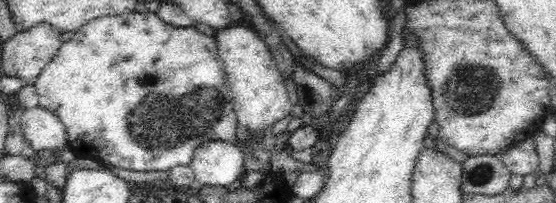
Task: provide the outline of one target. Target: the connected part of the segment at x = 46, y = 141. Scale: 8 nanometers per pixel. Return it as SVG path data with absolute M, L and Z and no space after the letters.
M39 105L24 109L19 125L25 141L36 154L40 151L62 151L69 144L65 125L59 117Z

